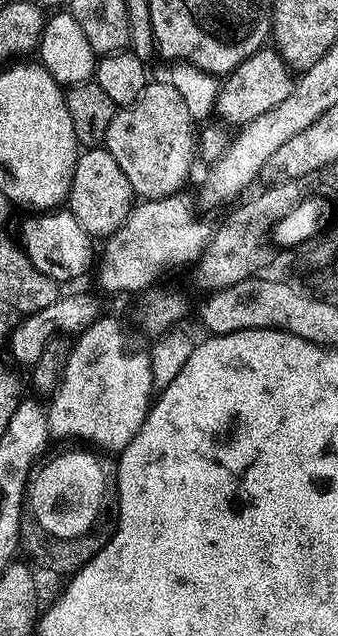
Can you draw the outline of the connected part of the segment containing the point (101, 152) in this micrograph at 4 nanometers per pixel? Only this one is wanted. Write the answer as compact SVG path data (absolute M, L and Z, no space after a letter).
M89 147L78 156L75 163L75 175L71 179L69 196L67 198L67 209L79 219L83 231L87 231L94 239L107 239L127 219L127 215L133 210L135 194L131 183L127 183L127 175L123 175L119 163L108 153L104 147Z

